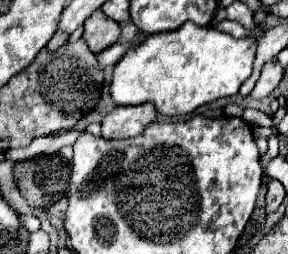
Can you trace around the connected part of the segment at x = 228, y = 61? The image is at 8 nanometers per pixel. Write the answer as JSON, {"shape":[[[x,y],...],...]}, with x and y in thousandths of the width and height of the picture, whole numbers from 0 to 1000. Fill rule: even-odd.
{"shape":[[[653,87],[632,94],[632,110],[618,110],[611,126],[556,126],[542,142],[507,142],[479,181],[451,189],[396,260],[382,323],[382,386],[410,417],[479,417],[521,402],[563,457],[639,457],[674,441],[701,409],[826,370],[840,323],[875,291],[882,213],[889,213],[889,165],[875,142],[819,157],[743,110],[694,110]]]}

